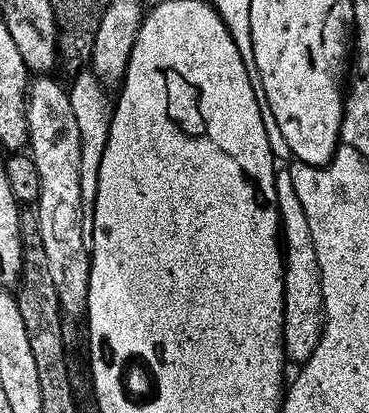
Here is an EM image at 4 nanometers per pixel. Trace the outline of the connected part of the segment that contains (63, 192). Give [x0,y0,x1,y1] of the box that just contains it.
[26,75,90,322]

